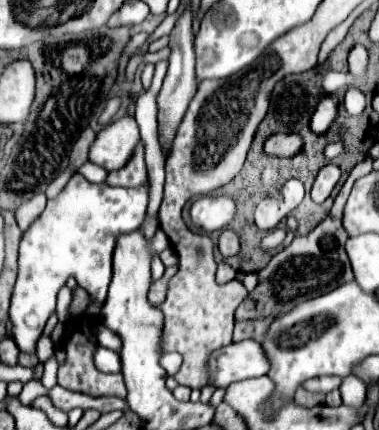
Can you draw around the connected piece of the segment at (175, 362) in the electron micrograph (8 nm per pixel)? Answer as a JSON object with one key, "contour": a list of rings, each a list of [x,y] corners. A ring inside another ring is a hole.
{"contour":[[[166,353],[166,355],[162,355],[160,363],[162,363],[162,367],[166,369],[168,375],[176,375],[180,371],[182,357],[180,357],[180,353]]]}

